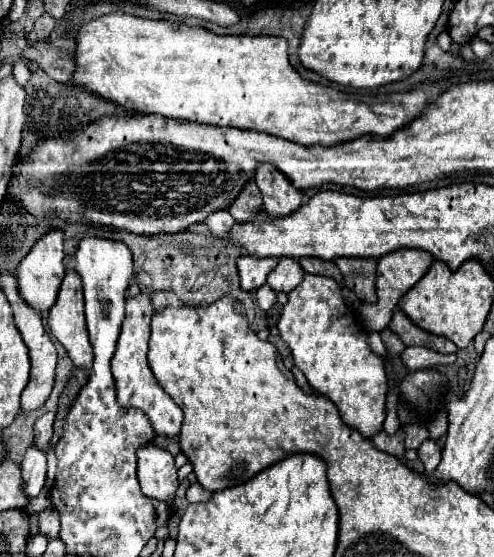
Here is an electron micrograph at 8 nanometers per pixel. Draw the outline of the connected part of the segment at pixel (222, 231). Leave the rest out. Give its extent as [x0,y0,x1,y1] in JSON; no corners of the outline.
[206,210,236,238]

